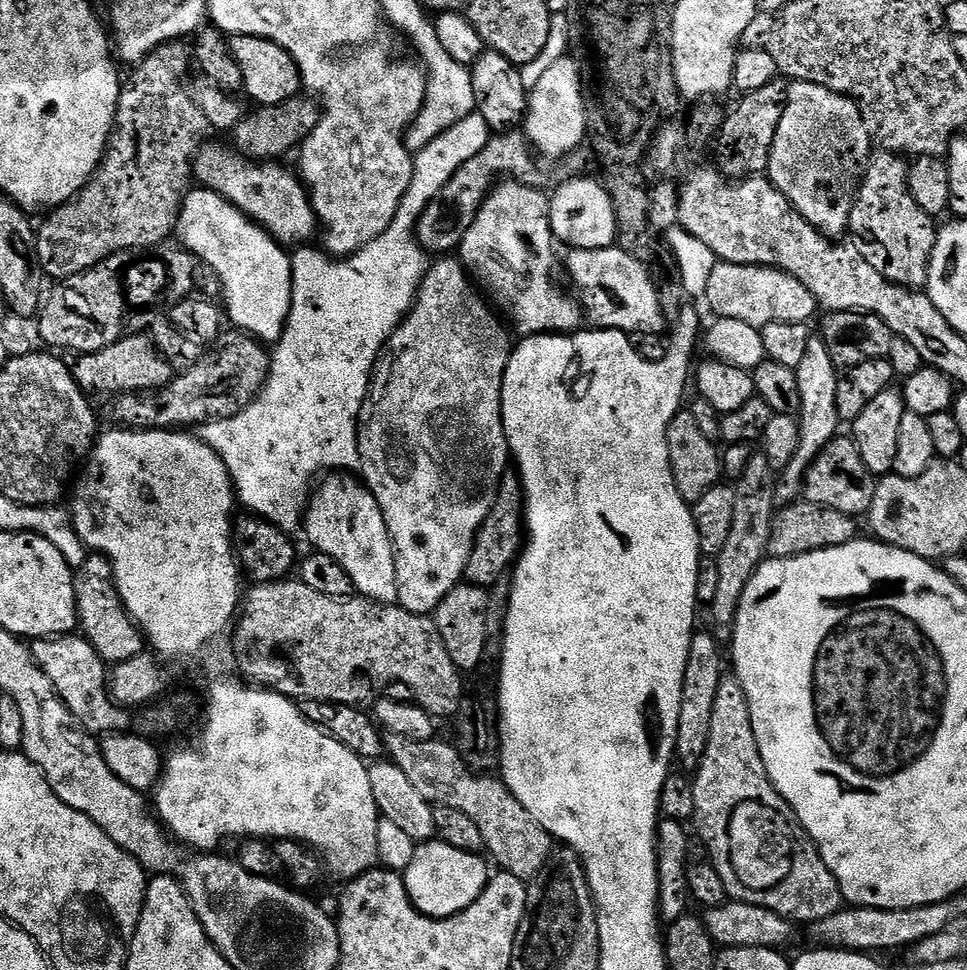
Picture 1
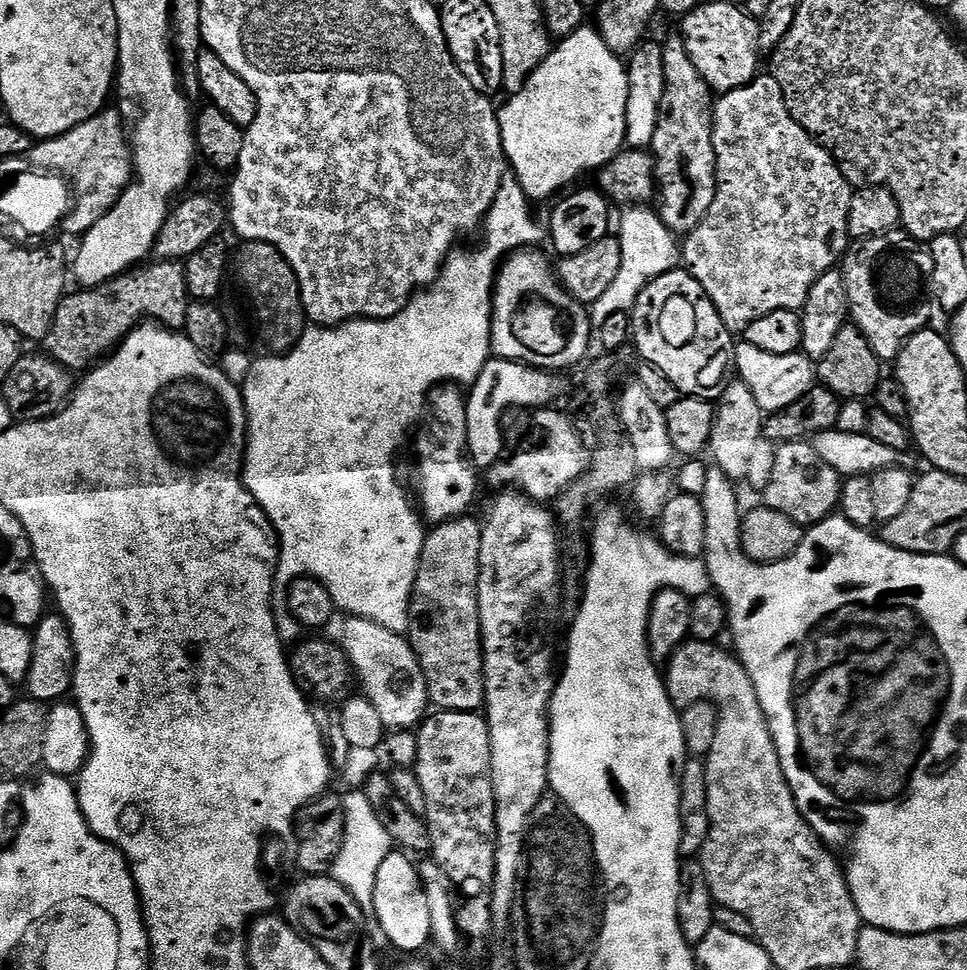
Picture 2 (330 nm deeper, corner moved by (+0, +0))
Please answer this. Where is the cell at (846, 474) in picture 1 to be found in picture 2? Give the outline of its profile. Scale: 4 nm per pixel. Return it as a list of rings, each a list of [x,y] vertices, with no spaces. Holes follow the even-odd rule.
[[[791,440],[776,449],[774,471],[770,486],[766,486],[762,494],[762,504],[770,510],[778,510],[778,514],[786,514],[786,518],[801,526],[823,524],[826,517],[837,511],[841,485],[841,476],[831,466],[826,466],[822,458],[818,458],[811,443]]]

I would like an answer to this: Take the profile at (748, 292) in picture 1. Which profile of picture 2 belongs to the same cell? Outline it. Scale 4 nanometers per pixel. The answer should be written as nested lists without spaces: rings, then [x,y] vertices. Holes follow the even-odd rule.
[[[770,74],[757,75],[756,79],[746,86],[723,93],[715,101],[712,109],[712,141],[716,155],[717,183],[714,202],[710,206],[706,218],[702,218],[700,225],[694,231],[687,233],[685,240],[688,241],[683,241],[682,244],[682,264],[702,286],[702,290],[706,290],[714,310],[718,310],[718,314],[729,332],[743,334],[751,324],[758,322],[758,318],[766,318],[766,314],[774,314],[774,310],[800,312],[814,282],[818,282],[818,278],[822,278],[822,274],[831,272],[837,267],[838,261],[850,247],[848,215],[854,189],[842,174],[840,167],[836,165],[836,159],[790,114],[784,101],[782,86],[778,86],[778,82]]]

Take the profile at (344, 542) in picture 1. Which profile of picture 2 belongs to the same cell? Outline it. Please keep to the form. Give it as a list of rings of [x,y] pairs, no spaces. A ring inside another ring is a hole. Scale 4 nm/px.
[[[348,616],[344,624],[344,640],[342,647],[348,655],[349,665],[358,684],[361,684],[363,695],[378,709],[382,717],[385,729],[388,730],[412,730],[424,720],[430,708],[428,687],[426,678],[422,674],[422,666],[418,666],[418,658],[410,647],[407,639],[401,633],[394,630],[386,630],[374,622],[370,622],[361,616]]]

